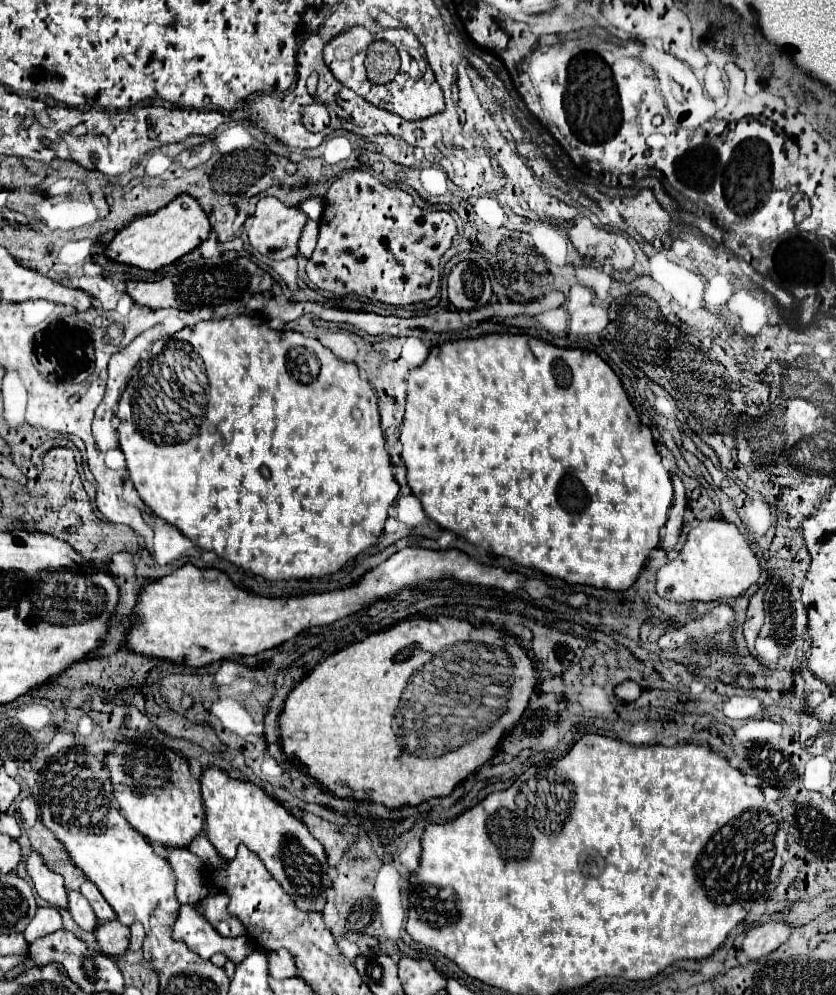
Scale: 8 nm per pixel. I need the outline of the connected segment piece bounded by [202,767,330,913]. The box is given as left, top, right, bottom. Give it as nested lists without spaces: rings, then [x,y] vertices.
[[[210,767],[202,773],[202,797],[204,797],[204,807],[206,807],[206,837],[208,841],[216,847],[216,851],[224,859],[234,859],[238,845],[246,845],[250,851],[254,851],[266,865],[266,869],[272,873],[272,877],[284,887],[284,891],[290,893],[294,899],[294,905],[300,911],[318,911],[322,913],[326,905],[326,891],[330,889],[330,879],[328,879],[328,863],[326,863],[326,853],[320,841],[316,841],[306,825],[298,821],[294,815],[290,815],[280,803],[272,801],[262,789],[248,781],[240,779],[230,779],[228,773]]]

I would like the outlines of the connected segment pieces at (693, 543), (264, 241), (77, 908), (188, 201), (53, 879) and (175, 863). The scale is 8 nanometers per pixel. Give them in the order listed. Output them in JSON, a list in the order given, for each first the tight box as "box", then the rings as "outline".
[{"box":[656,519,760,603],"outline":[[[704,519],[688,533],[684,549],[672,563],[658,569],[656,593],[674,603],[720,601],[740,597],[760,577],[760,563],[748,539],[736,525],[716,519]]]},{"box":[248,197,306,259],"outline":[[[264,197],[256,203],[256,213],[248,223],[248,237],[250,237],[250,245],[264,257],[270,259],[288,259],[292,255],[296,255],[298,249],[298,239],[302,233],[302,227],[306,223],[306,215],[296,209],[296,207],[288,207],[282,201],[274,199],[274,197]]]},{"box":[68,891,98,933],"outline":[[[70,891],[68,893],[68,905],[70,905],[70,915],[72,919],[80,925],[80,929],[92,933],[98,927],[98,919],[94,911],[90,909],[90,903],[80,891]]]},{"box":[104,195,210,271],"outline":[[[180,195],[154,215],[144,215],[134,219],[130,225],[120,229],[114,239],[106,245],[104,255],[116,263],[132,265],[144,271],[158,271],[180,259],[182,255],[196,249],[210,233],[210,221],[196,199],[190,195]]]},{"box":[26,853,66,909],"outline":[[[32,853],[28,859],[26,859],[26,867],[28,867],[28,873],[32,875],[32,881],[34,881],[34,887],[36,887],[36,893],[48,901],[50,905],[54,907],[60,907],[60,909],[66,909],[66,887],[64,887],[64,879],[50,871],[42,857],[38,853]]]},{"box":[168,849,208,907],"outline":[[[168,849],[168,863],[176,875],[176,897],[182,905],[196,907],[198,901],[208,895],[206,885],[202,885],[202,877],[198,877],[204,863],[190,851],[182,849]]]}]

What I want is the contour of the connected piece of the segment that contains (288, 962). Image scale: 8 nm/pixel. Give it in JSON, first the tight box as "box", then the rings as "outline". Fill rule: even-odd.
{"box":[260,949,296,979],"outline":[[[260,949],[260,953],[264,953],[270,961],[270,975],[274,979],[288,979],[296,975],[296,963],[294,963],[294,955],[286,949],[278,949],[278,951],[268,951],[268,949]]]}

